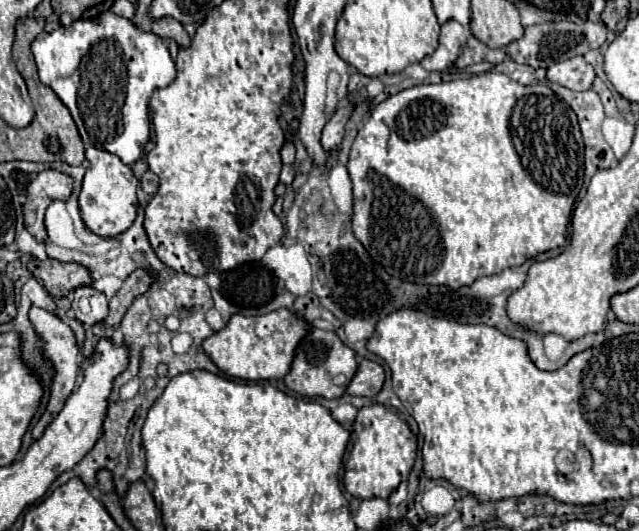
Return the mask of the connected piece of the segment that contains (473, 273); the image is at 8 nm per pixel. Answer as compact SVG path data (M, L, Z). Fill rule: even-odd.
M532 67L515 69L511 73L489 71L437 85L417 85L387 97L373 109L369 121L355 137L347 161L355 201L353 233L367 249L371 259L383 265L383 269L387 269L391 277L399 277L401 281L417 285L447 285L451 289L459 289L463 285L471 285L479 277L499 275L507 267L519 267L527 259L533 259L549 249L563 247L567 243L567 223L571 219L573 203L579 195L579 189L583 187L583 139L573 109L547 85L543 83L532 85L536 82L535 70Z

